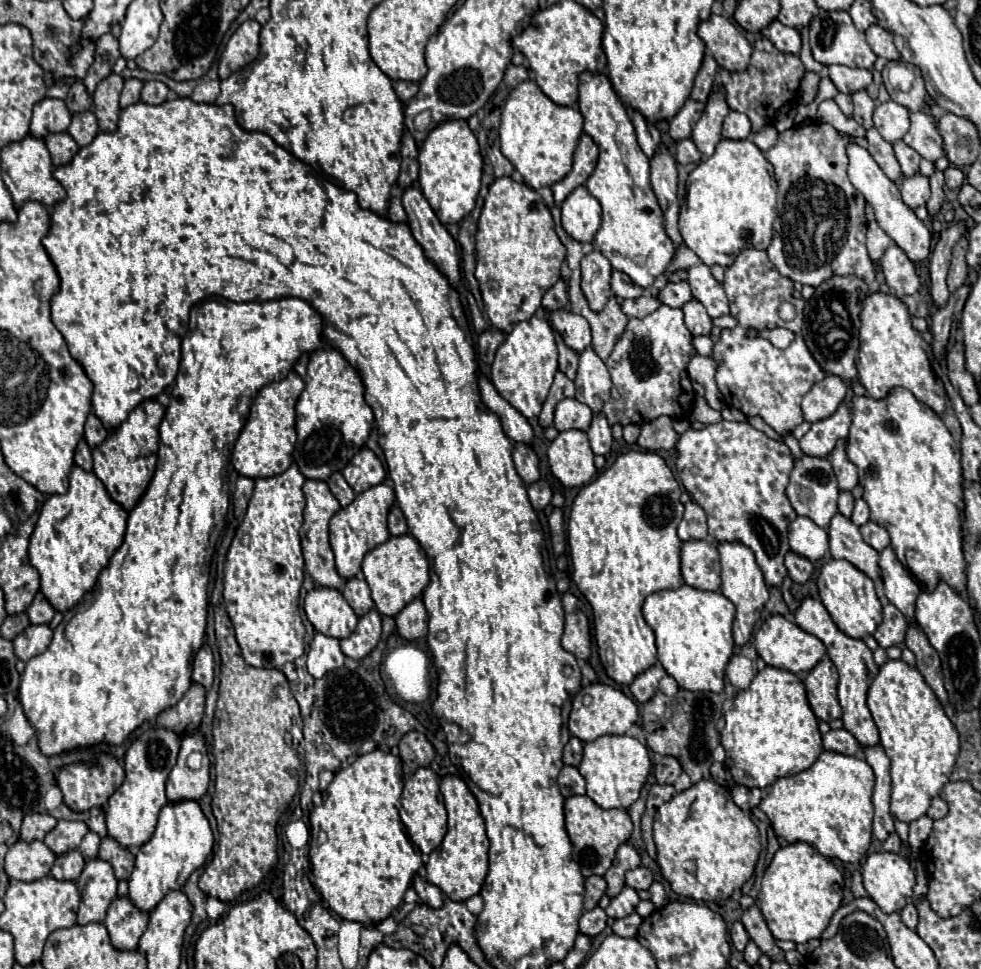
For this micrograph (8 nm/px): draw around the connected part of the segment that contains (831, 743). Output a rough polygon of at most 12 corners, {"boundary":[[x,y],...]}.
{"boundary":[[848,730],[824,734],[824,748],[854,756],[860,744]]}

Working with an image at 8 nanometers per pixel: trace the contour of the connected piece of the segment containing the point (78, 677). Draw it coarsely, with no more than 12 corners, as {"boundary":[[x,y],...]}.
{"boundary":[[302,298],[192,308],[152,482],[18,698],[118,746],[202,646],[230,452],[322,346]]}

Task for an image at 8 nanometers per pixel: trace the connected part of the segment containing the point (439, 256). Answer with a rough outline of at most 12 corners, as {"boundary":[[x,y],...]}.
{"boundary":[[420,188],[402,194],[412,234],[456,286],[460,260]]}

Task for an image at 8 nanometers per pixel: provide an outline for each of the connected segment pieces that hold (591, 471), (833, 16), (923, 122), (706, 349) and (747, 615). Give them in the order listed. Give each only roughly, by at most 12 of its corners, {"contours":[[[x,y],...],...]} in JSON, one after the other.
{"contours":[[[582,430],[560,432],[548,448],[552,474],[570,488],[596,476]],[[820,10],[810,48],[824,66],[872,70],[876,54],[844,10]],[[912,112],[902,140],[930,162],[944,156],[936,120]],[[709,336],[693,337],[699,355],[710,356],[714,343]],[[718,542],[720,592],[736,606],[734,642],[750,640],[768,600],[754,552]]]}

